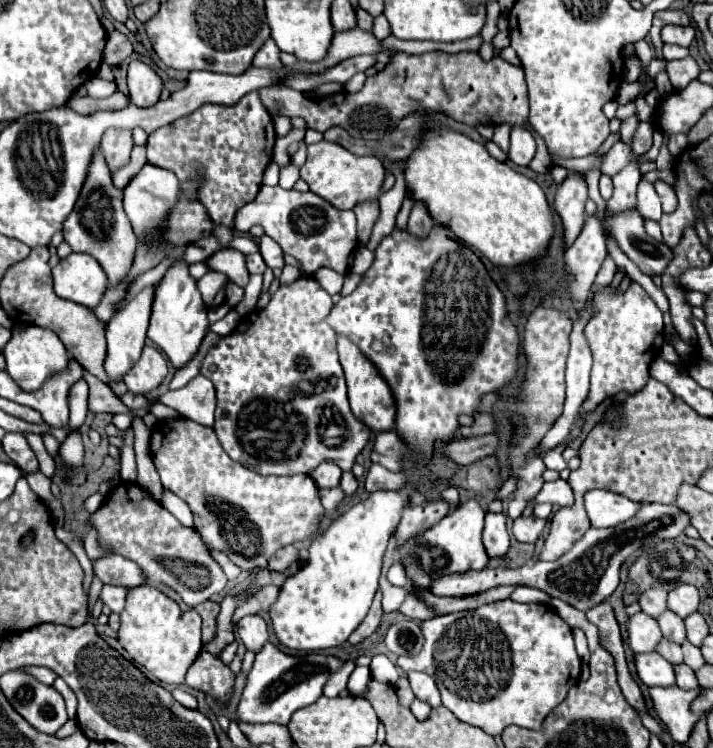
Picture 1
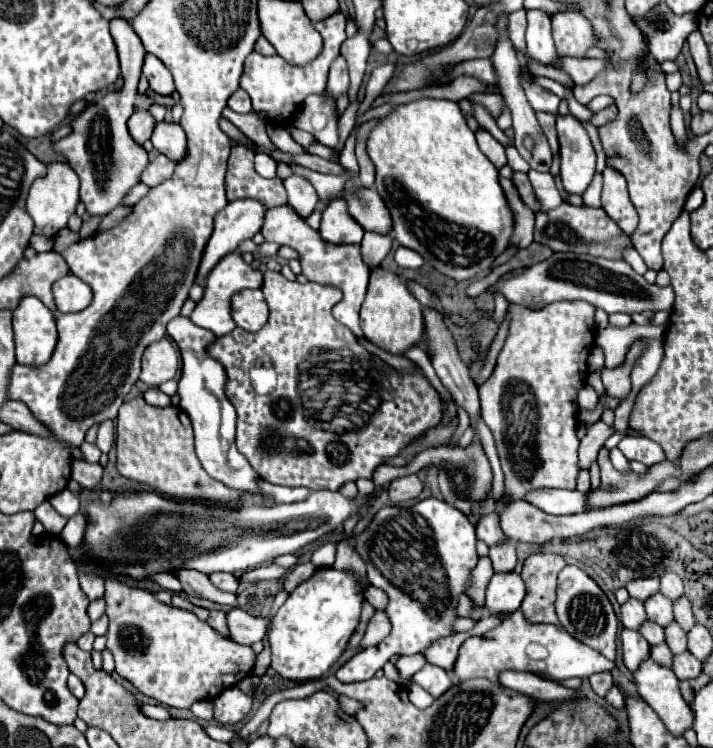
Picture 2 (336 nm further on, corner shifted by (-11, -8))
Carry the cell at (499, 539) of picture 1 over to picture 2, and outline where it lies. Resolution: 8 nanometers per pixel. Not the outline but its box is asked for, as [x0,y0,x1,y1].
[485,573,525,615]

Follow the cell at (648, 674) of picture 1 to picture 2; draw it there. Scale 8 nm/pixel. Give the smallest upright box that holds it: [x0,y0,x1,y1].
[621,629,651,673]

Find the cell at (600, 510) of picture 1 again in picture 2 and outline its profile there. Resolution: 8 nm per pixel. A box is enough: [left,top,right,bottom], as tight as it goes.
[527,489,587,515]

